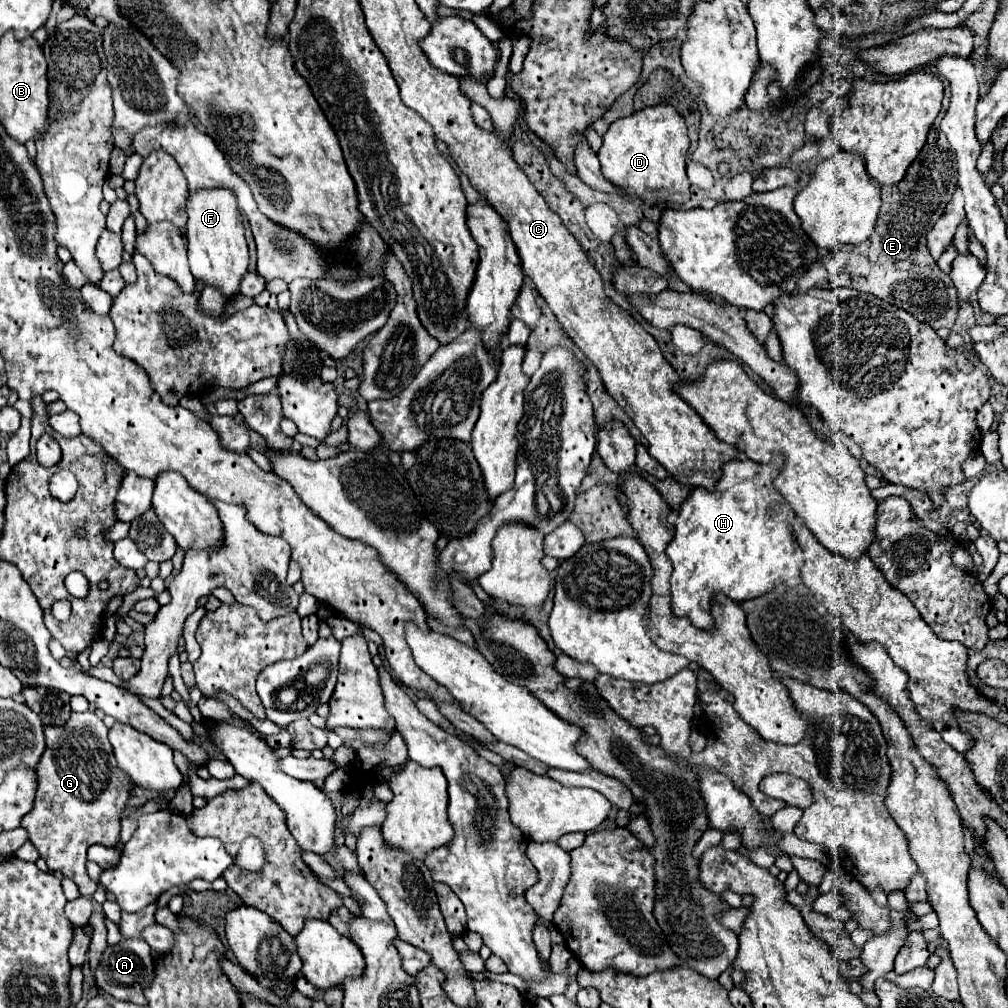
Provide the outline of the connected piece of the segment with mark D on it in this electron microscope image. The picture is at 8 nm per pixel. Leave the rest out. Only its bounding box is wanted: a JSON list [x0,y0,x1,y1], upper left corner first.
[597,105,689,207]

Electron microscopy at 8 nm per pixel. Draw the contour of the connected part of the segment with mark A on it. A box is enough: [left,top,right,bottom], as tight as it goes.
[97,939,155,1005]

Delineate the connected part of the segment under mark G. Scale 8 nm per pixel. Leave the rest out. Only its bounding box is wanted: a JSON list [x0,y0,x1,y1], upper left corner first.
[21,713,129,897]

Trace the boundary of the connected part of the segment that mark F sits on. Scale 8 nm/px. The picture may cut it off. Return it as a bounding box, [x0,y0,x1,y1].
[185,189,249,299]

